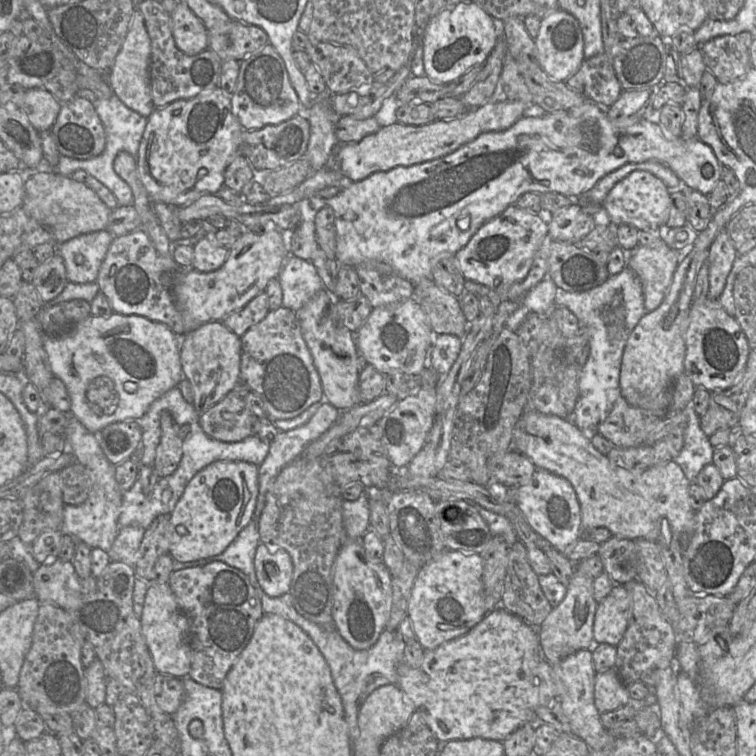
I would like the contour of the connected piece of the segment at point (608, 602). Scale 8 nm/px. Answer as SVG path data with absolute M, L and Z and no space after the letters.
M623 585L613 586L597 606L593 624L595 642L617 646L628 627L631 608L632 593Z

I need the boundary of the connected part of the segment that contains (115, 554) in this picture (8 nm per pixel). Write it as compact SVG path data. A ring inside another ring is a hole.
M135 525L119 529L111 548L107 552L110 561L122 562L134 568L144 533L144 528Z

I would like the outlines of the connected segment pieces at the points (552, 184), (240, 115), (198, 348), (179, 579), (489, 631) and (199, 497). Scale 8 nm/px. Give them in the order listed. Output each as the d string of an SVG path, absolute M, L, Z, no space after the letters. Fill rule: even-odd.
M585 101L578 107L569 110L561 110L554 113L545 113L542 116L525 116L519 118L515 124L504 131L485 132L474 140L459 147L454 152L443 157L414 164L411 166L397 166L388 171L372 173L365 179L357 182L348 182L341 188L340 192L326 200L335 215L336 248L335 258L340 265L356 267L365 263L386 263L397 273L410 280L413 284L419 283L421 279L432 278L432 269L438 259L444 256L455 255L471 239L471 237L492 218L500 215L507 207L527 192L544 194L557 192L575 198L582 197L587 191L608 173L621 167L626 163L642 163L646 161L657 161L668 166L682 181L682 185L689 189L698 190L704 195L709 195L721 178L722 164L717 159L712 148L701 141L698 137L684 140L681 137L667 138L660 125L647 119L618 120L611 121L606 115L606 109L601 109L596 103Z
M271 43L240 61L231 107L232 113L245 130L259 130L266 125L276 125L303 111L285 63Z
M221 321L205 323L187 333L184 337L180 337L180 339L180 360L183 378L186 378L192 386L193 406L200 416L231 392L235 384L240 381L241 339Z
M214 561L205 566L173 571L168 584L179 608L189 619L191 661L189 676L201 685L222 689L228 673L264 615L259 595L246 574L221 561Z
M498 607L466 634L426 651L419 668L400 663L397 685L412 700L439 741L481 737L503 742L517 728L536 719L534 708L538 701L539 679L533 675L533 670L543 658L535 629Z
M216 461L199 471L188 483L170 514L169 555L178 562L192 562L221 554L252 520L259 494L258 466L242 461Z

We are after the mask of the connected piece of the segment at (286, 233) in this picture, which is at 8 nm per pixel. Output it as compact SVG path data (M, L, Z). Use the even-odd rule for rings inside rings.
M301 218L296 228L293 230L283 230L281 233L286 251L301 259L310 261L319 247L313 220L303 220Z

